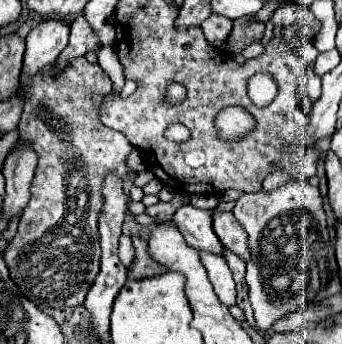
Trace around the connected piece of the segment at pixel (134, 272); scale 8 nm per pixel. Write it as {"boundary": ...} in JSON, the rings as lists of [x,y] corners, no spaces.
{"boundary":[[[133,237],[133,247],[135,247],[135,263],[129,269],[129,277],[131,279],[141,279],[141,277],[153,277],[153,275],[161,275],[167,271],[167,267],[155,263],[155,259],[151,259],[149,251],[147,251],[147,241]]]}

